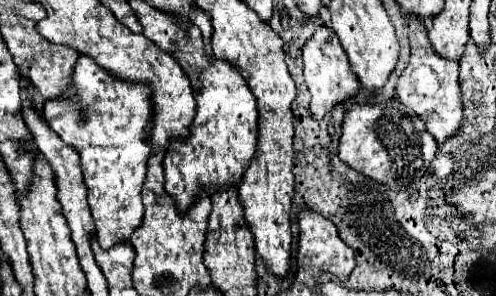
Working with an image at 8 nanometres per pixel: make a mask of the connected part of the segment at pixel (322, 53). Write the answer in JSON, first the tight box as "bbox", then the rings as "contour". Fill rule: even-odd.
{"bbox":[302,26,360,118],"contour":[[[318,26],[318,30],[312,34],[312,38],[302,46],[302,58],[304,58],[304,78],[308,84],[308,90],[312,94],[310,112],[314,118],[322,118],[328,110],[332,110],[334,104],[354,96],[360,88],[356,82],[356,74],[350,70],[348,56],[344,48],[340,46],[336,34],[328,26]]]}

